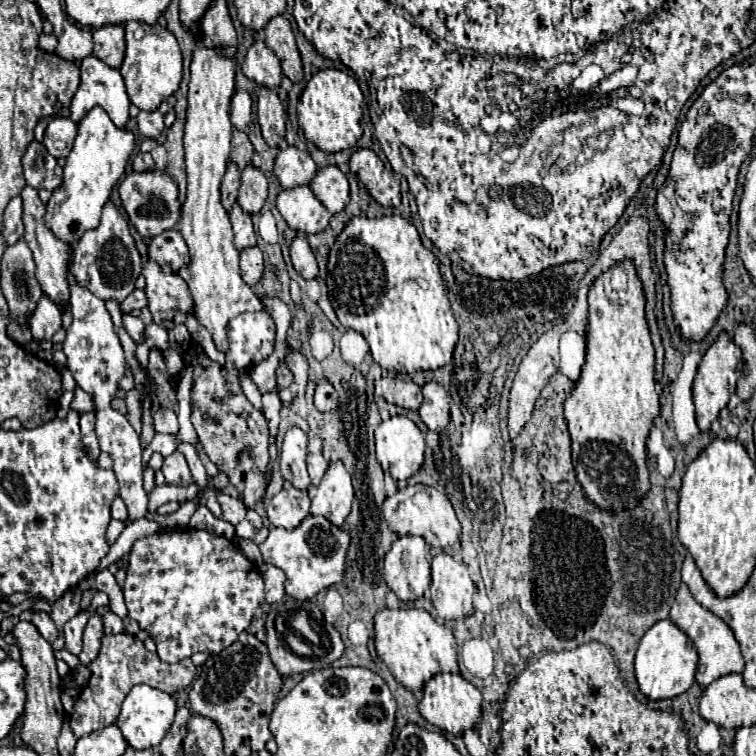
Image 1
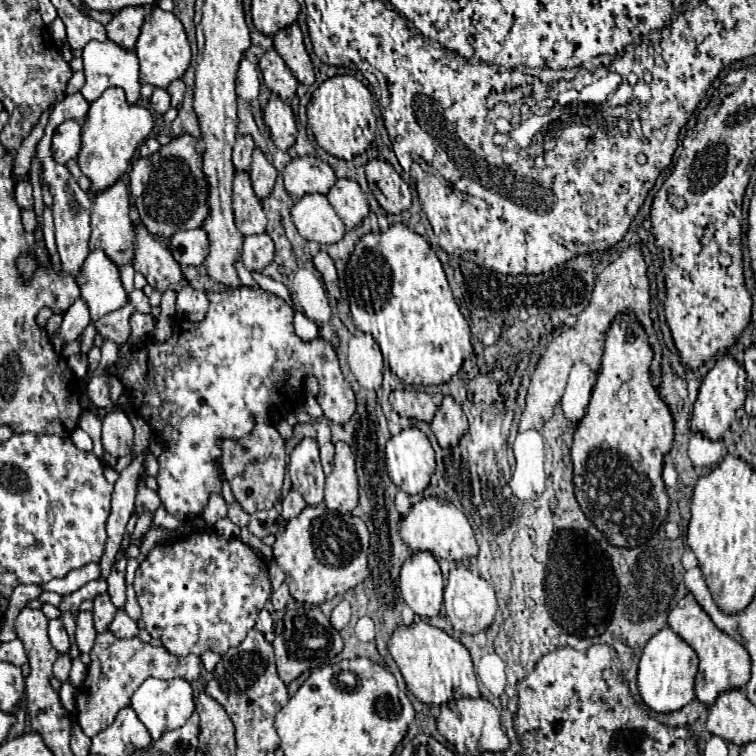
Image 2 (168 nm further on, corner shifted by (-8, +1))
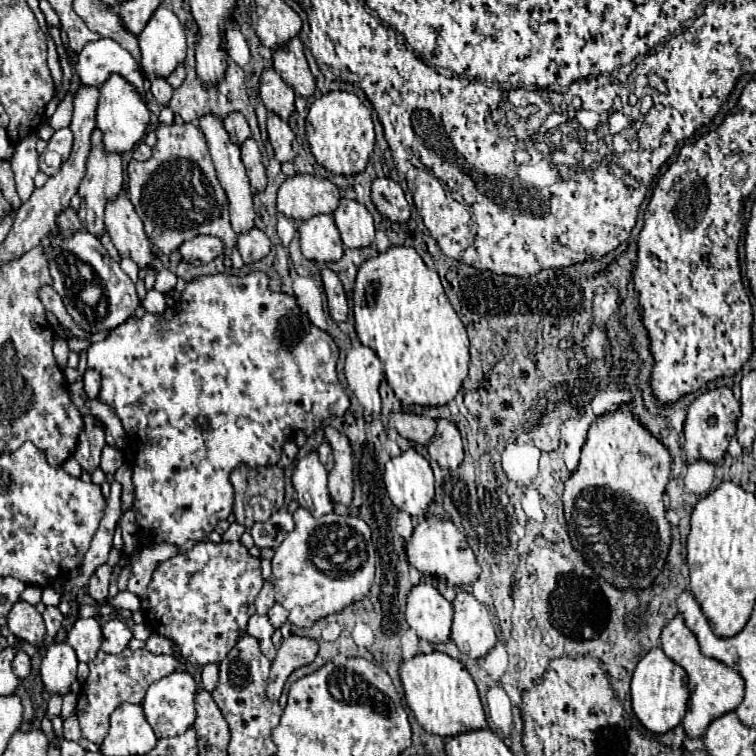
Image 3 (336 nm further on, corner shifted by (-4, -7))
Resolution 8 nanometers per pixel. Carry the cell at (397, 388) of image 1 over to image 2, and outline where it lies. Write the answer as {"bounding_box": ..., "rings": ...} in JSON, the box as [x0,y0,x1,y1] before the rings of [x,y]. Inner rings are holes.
{"bounding_box":[389,389,436,423],"rings":[[[396,389],[391,392],[389,400],[394,411],[404,417],[422,419],[422,421],[430,423],[436,413],[436,405],[432,403],[432,397],[424,391]]]}

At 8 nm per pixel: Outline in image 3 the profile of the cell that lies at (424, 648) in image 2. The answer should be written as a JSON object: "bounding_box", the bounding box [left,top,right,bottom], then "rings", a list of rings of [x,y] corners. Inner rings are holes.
{"bounding_box":[400,651,488,739],"rings":[[[438,651],[416,655],[400,665],[400,679],[406,691],[406,703],[426,733],[448,739],[466,731],[488,729],[476,683],[464,665],[450,655]]]}

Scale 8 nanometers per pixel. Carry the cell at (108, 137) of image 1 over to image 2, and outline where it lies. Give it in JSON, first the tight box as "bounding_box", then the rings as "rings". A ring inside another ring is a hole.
{"bounding_box":[78,89,152,195],"rings":[[[106,89],[100,99],[90,105],[90,111],[82,123],[82,147],[78,153],[78,165],[90,179],[90,195],[106,191],[126,173],[134,151],[146,141],[152,125],[152,113],[146,107],[128,105],[122,89]]]}

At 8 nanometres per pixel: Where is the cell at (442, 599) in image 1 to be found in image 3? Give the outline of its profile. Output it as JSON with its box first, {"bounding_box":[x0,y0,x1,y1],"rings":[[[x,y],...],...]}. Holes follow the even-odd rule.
{"bounding_box":[452,591,496,659],"rings":[[[462,591],[454,599],[454,623],[452,641],[462,653],[472,659],[484,657],[496,645],[496,631],[490,611],[474,599],[474,595]]]}

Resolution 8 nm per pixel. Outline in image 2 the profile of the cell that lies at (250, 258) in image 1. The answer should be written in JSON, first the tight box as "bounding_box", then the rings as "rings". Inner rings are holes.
{"bounding_box":[242,233,274,271],"rings":[[[268,233],[244,239],[242,263],[248,271],[262,271],[266,265],[272,263],[272,257],[274,257],[274,241],[270,239]]]}

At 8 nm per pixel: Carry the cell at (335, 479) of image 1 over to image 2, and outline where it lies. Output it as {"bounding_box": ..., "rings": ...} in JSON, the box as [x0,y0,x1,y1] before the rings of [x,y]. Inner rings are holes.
{"bounding_box":[324,443,358,513],"rings":[[[336,443],[334,469],[326,477],[324,505],[338,513],[350,513],[358,505],[358,477],[354,457],[350,447],[344,443]]]}

